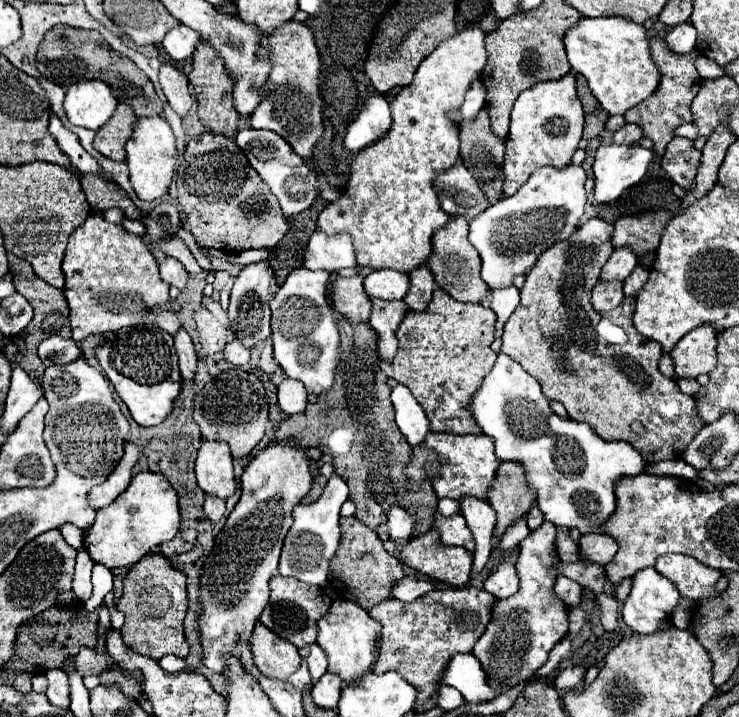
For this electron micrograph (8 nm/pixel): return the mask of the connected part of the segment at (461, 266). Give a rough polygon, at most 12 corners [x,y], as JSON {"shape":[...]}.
{"shape":[[453,216],[433,236],[427,260],[439,288],[479,304],[489,286],[467,240],[469,224]]}

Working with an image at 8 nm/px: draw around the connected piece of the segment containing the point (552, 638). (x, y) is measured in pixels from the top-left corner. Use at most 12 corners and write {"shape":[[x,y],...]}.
{"shape":[[555,524],[523,542],[519,592],[473,654],[491,686],[535,676],[569,632]]}

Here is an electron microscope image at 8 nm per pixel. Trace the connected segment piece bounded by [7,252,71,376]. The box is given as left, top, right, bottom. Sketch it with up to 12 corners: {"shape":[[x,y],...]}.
{"shape":[[7,254],[13,284],[33,306],[13,336],[13,364],[43,376],[41,340],[71,336],[63,290],[35,276],[27,260]]}

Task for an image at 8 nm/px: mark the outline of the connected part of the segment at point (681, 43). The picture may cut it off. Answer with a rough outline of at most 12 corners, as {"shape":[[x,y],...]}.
{"shape":[[691,24],[675,26],[665,42],[677,54],[695,50],[697,31]]}

